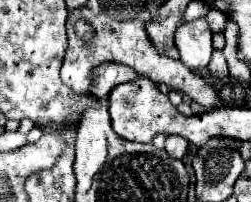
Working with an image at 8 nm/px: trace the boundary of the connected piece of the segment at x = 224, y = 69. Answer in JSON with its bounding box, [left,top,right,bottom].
[208,50,228,80]

